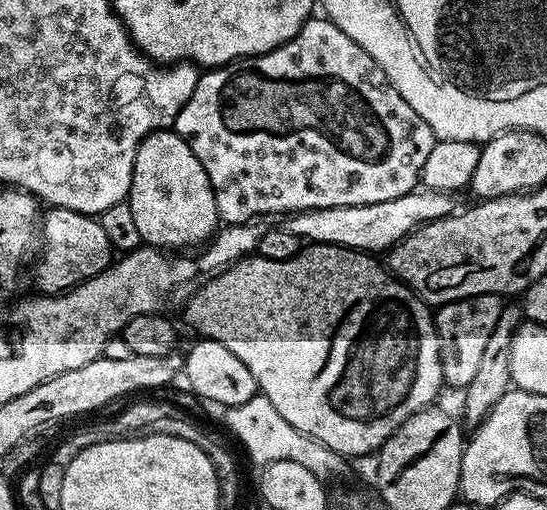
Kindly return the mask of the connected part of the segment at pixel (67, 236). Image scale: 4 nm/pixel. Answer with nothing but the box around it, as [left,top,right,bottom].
[37,206,114,292]

